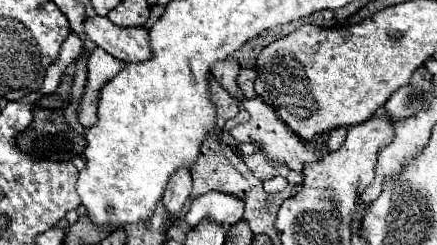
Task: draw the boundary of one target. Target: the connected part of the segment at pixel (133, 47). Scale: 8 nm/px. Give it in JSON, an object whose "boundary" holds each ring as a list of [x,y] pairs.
{"boundary":[[[87,17],[83,21],[85,37],[109,55],[121,61],[143,61],[151,57],[147,43],[147,29],[117,27],[107,17]]]}

